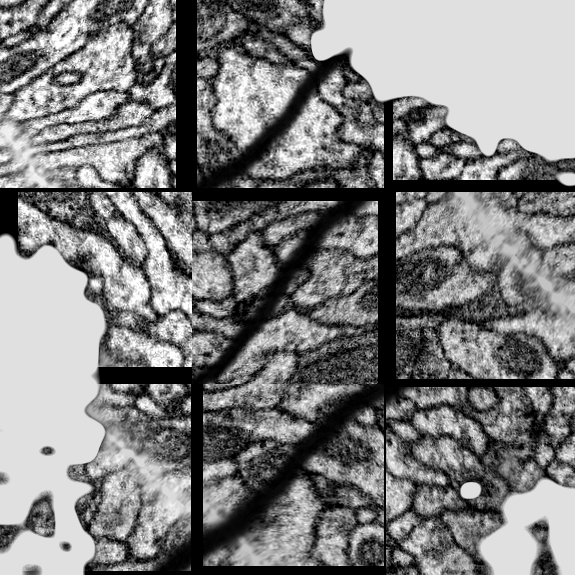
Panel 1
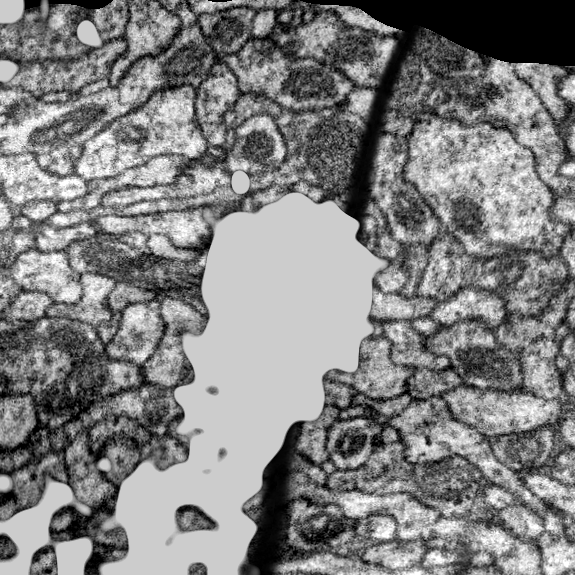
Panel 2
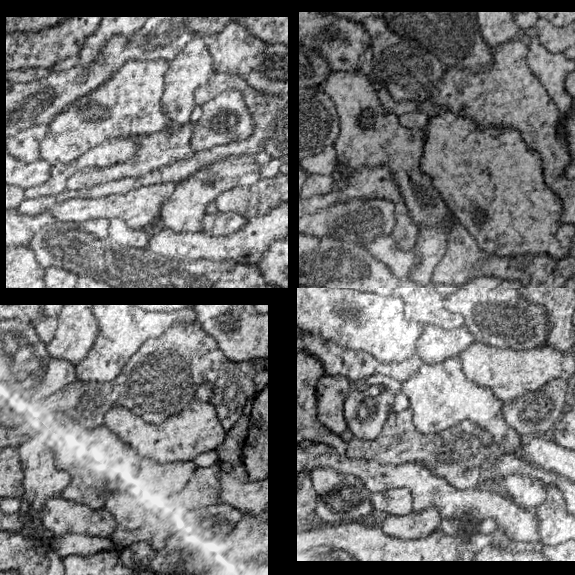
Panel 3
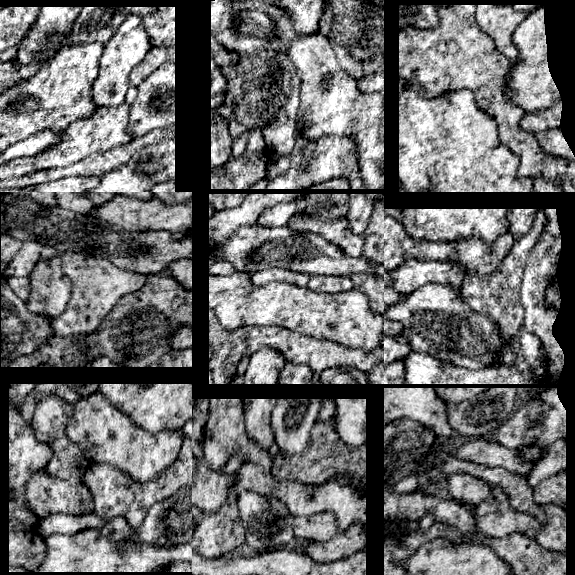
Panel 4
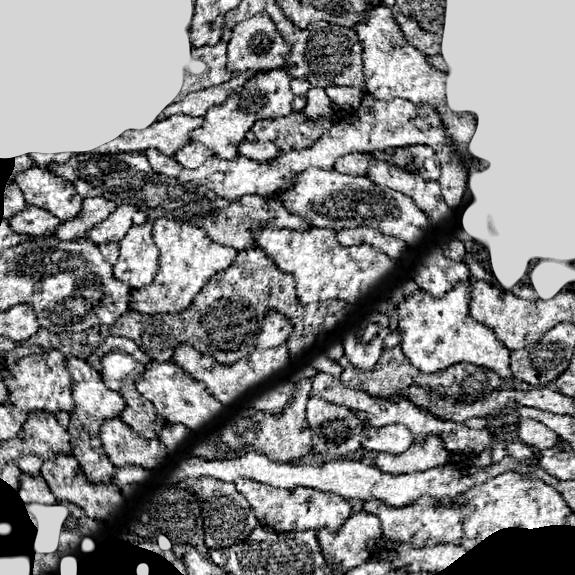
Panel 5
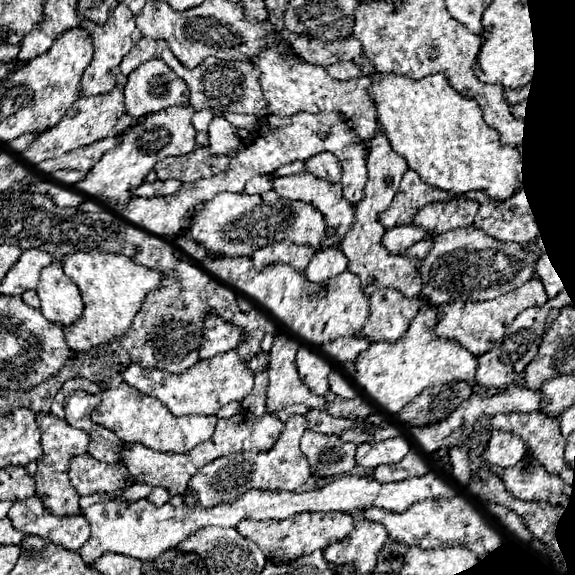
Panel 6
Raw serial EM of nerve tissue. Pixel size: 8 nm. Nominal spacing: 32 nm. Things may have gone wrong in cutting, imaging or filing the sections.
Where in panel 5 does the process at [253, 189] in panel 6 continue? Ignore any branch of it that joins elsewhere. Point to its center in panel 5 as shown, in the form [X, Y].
[352, 166]

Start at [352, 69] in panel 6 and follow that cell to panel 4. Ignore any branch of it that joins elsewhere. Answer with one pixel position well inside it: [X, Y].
[378, 82]

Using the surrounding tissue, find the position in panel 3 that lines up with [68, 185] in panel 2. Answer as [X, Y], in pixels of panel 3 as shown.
[34, 169]

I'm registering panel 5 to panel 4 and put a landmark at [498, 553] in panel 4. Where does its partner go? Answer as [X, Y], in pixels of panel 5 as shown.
[563, 495]

